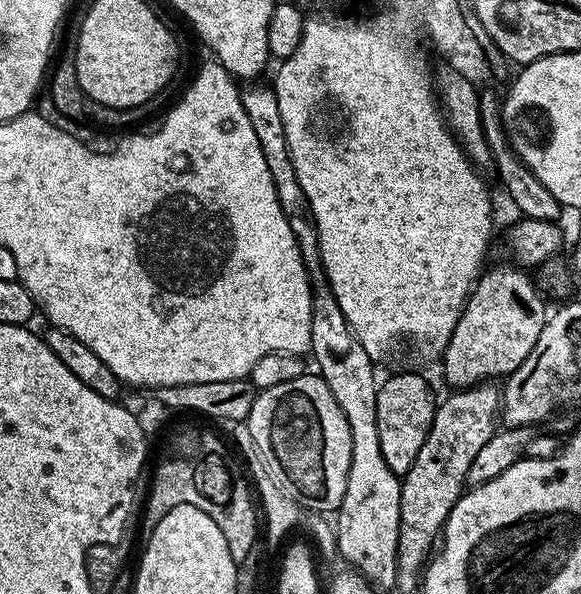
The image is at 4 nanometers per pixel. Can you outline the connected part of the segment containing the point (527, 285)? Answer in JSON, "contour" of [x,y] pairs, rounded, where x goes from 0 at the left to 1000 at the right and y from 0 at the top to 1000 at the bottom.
{"contour":[[[878,449],[852,451],[847,458],[833,456],[811,487],[804,513],[797,517],[787,549],[769,577],[769,588],[759,601],[762,633],[778,646],[778,655],[811,653],[818,646],[857,641],[857,633],[878,633],[897,616],[897,609],[904,609],[904,603],[910,603],[917,582],[924,582],[924,569],[931,569],[931,556],[945,530],[945,519],[935,513],[936,493],[916,466],[916,473],[907,466],[912,463],[898,449]]]}

